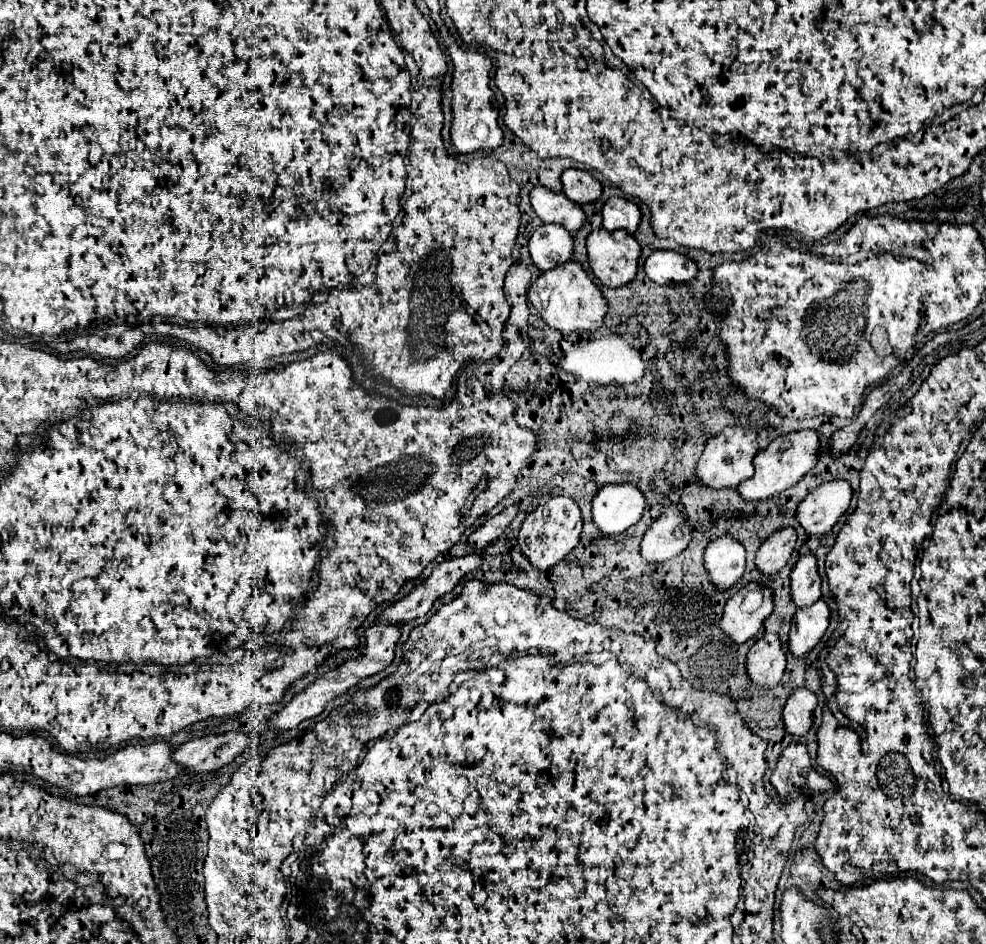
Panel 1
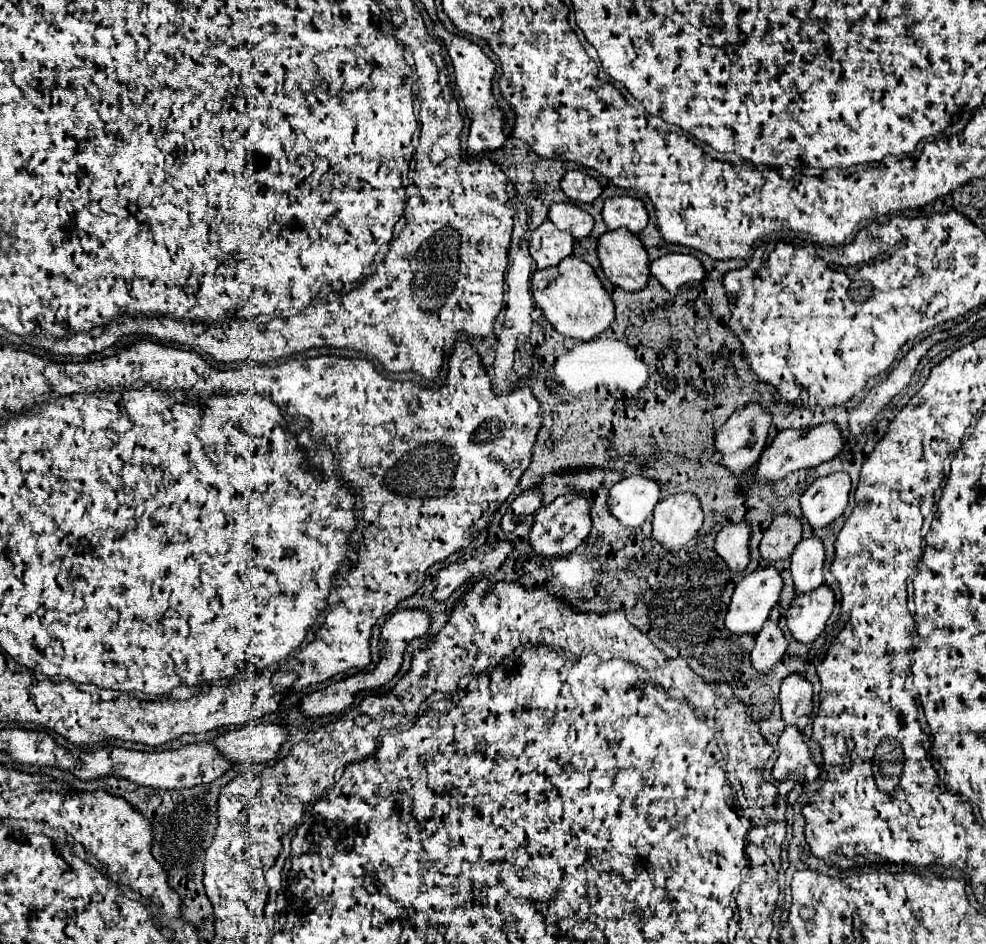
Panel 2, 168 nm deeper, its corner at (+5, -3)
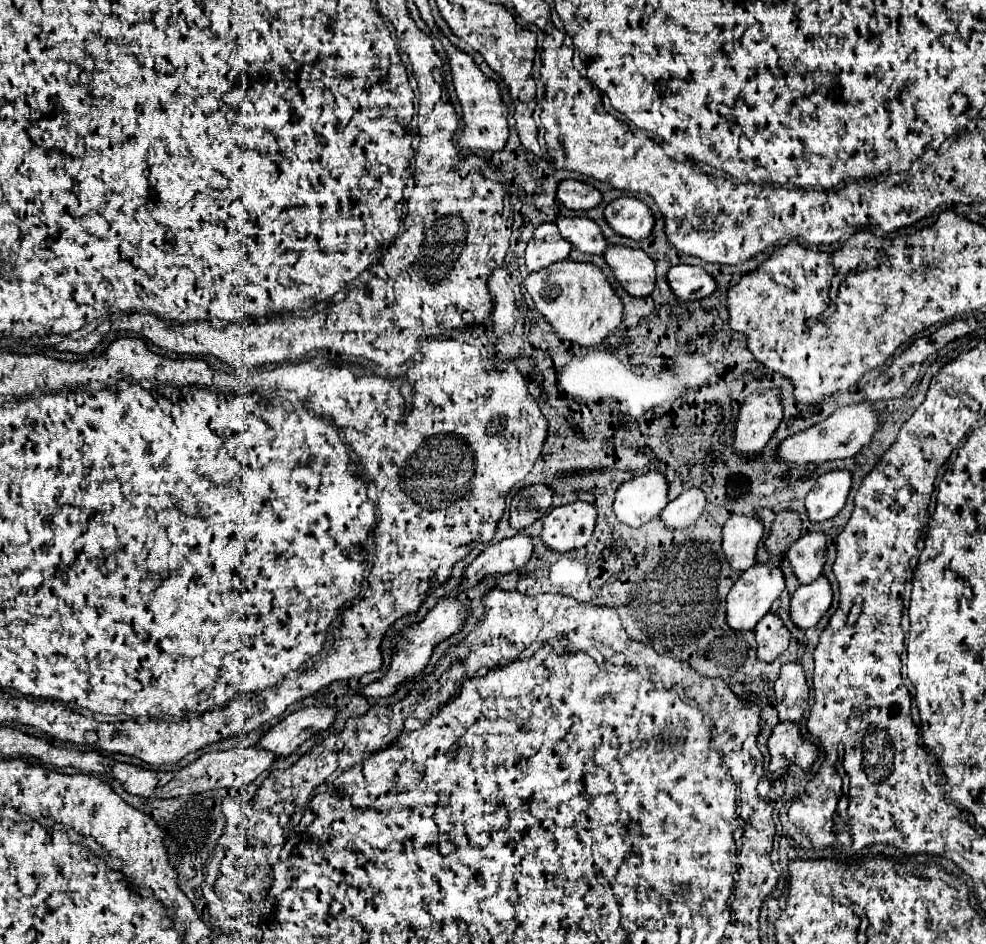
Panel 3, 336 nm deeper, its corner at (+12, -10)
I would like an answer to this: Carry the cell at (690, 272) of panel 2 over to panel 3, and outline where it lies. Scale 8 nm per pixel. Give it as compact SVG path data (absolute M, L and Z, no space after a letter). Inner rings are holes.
M679 264L667 272L667 280L671 290L681 300L699 300L711 296L717 290L715 278L707 274L701 266Z

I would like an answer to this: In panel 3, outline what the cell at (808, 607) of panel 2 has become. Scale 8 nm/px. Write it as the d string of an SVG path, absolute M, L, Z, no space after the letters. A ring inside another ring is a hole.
M819 576L815 582L799 586L791 596L791 620L799 628L815 626L821 616L829 610L833 602L833 590L825 576Z

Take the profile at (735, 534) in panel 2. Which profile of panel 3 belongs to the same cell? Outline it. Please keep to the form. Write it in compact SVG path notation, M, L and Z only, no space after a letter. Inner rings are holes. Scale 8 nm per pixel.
M733 516L723 526L723 552L733 570L745 572L755 564L757 546L763 538L763 522L749 516Z

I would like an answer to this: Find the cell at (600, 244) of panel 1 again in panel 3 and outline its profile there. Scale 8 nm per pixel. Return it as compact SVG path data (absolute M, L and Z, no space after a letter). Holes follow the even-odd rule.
M609 246L605 260L617 282L631 296L649 296L655 288L655 262L639 248Z

